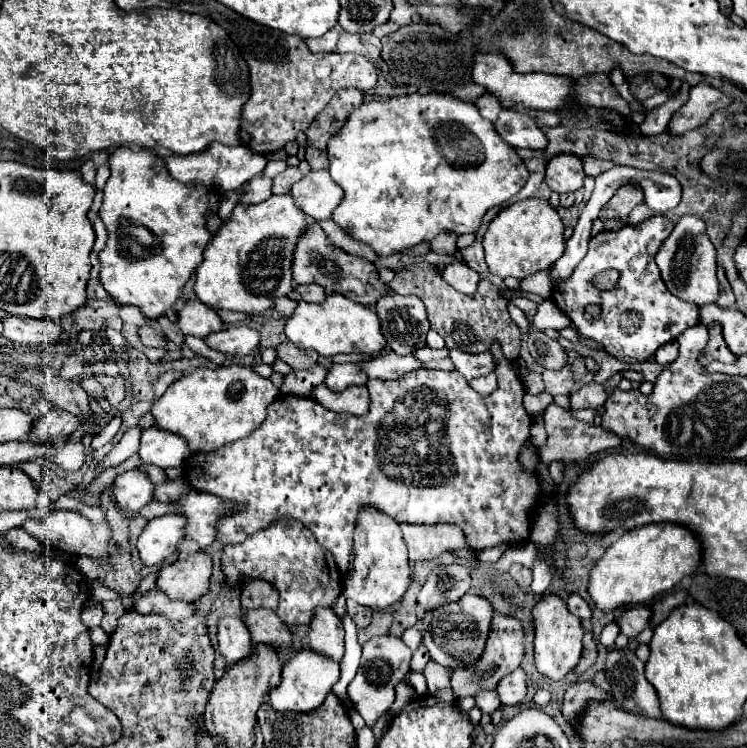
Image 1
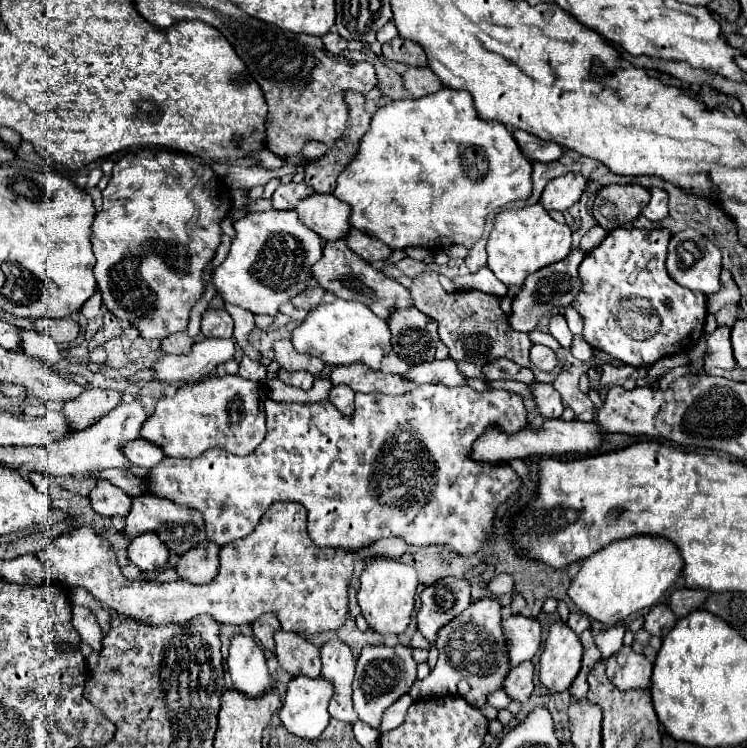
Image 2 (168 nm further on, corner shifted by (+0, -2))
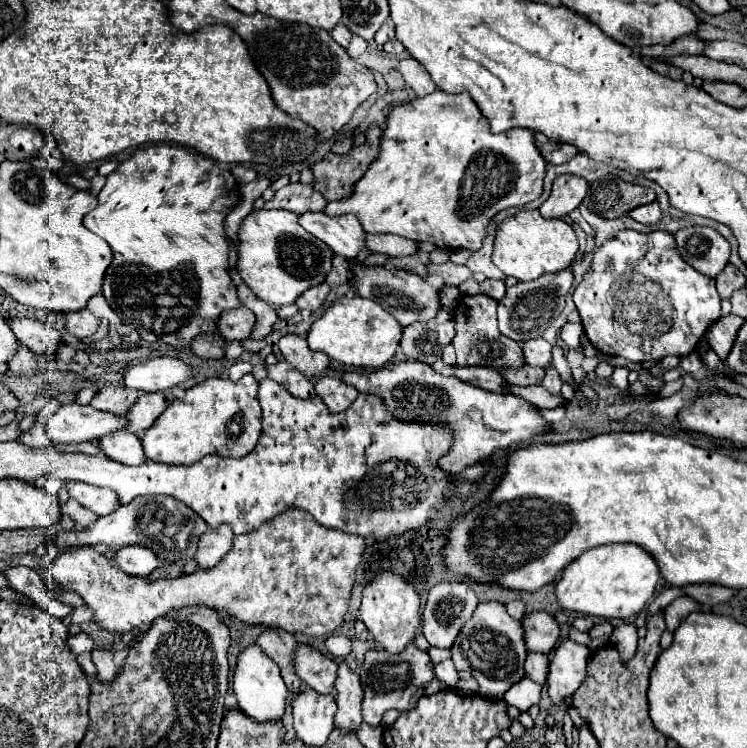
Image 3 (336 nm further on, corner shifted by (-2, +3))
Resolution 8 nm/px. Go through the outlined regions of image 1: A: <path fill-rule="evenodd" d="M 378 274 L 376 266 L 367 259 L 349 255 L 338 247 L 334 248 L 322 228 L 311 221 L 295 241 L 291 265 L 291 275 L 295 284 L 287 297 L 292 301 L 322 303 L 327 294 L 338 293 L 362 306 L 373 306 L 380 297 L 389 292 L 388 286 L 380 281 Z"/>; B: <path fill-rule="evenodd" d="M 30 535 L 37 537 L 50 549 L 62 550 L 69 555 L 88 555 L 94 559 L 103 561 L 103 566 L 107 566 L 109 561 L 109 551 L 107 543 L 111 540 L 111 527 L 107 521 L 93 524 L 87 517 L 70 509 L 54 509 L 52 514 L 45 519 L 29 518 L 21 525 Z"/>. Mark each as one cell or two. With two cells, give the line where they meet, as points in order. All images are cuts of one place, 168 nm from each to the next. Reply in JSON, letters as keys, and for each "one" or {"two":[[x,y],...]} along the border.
{"A":{"two":[[295,284],[315,282],[320,284],[327,293]]},"B":"one"}

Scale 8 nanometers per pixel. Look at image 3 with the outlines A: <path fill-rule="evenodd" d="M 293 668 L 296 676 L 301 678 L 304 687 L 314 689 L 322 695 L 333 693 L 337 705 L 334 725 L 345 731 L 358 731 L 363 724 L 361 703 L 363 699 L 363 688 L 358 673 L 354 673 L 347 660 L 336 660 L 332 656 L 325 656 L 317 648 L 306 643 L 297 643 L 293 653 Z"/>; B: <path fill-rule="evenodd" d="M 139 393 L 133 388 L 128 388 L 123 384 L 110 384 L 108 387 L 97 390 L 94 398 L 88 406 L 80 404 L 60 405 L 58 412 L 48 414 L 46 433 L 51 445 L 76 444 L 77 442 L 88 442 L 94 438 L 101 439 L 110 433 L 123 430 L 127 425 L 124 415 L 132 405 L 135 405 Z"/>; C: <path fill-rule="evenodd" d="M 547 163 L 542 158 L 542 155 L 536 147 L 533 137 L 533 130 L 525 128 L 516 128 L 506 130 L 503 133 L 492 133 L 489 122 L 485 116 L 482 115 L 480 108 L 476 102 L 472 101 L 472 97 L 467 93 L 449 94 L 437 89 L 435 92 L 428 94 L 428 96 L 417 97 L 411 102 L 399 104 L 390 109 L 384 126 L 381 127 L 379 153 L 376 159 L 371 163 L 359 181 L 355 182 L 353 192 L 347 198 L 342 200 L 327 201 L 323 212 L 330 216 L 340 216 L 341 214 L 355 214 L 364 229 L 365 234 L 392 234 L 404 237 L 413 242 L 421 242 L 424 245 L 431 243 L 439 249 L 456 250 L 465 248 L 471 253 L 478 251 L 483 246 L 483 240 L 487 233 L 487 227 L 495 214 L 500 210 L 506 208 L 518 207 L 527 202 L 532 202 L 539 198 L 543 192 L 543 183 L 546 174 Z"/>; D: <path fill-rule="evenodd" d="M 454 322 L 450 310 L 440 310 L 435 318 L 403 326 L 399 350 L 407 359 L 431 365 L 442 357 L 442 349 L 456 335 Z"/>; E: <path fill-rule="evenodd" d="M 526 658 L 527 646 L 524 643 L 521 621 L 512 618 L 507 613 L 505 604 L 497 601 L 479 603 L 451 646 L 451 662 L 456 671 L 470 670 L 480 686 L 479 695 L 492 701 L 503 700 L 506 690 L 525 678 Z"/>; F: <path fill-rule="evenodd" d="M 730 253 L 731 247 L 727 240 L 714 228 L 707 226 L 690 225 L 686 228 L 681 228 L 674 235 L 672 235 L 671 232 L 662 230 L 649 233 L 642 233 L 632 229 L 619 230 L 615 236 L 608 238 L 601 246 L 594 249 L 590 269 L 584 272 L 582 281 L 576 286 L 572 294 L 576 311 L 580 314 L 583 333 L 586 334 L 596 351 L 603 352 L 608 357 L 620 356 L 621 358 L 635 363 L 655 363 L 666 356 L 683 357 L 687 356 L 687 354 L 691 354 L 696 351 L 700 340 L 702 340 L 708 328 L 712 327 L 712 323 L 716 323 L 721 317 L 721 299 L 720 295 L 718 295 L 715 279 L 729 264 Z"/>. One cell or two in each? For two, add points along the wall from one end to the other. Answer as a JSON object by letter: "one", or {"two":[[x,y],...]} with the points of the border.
{"A":{"two":[[339,662],[333,681],[334,693]]},"B":{"two":[[88,405],[103,411],[123,415]]},"C":"one","D":"one","E":"one","F":{"two":[[674,235],[679,255],[697,271],[714,279]]}}

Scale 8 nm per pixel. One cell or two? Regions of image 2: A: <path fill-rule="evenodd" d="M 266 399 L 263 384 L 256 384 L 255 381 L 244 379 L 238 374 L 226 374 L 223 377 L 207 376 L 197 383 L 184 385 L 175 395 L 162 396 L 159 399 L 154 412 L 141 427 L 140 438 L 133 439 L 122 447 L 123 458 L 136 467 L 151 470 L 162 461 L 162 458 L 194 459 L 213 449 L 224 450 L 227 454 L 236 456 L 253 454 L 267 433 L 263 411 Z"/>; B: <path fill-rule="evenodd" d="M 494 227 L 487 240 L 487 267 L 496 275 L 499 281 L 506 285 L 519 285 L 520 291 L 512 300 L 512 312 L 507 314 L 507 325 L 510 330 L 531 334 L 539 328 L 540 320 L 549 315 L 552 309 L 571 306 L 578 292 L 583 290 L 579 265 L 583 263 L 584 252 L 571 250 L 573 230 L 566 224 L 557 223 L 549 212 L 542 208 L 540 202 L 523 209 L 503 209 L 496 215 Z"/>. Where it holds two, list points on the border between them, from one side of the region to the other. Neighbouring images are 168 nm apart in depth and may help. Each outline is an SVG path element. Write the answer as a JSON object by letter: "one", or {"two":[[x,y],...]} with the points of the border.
{"A":{"two":[[140,438],[144,438],[154,444],[165,457]]},"B":{"two":[[571,250],[560,260],[530,274],[521,286]]}}

